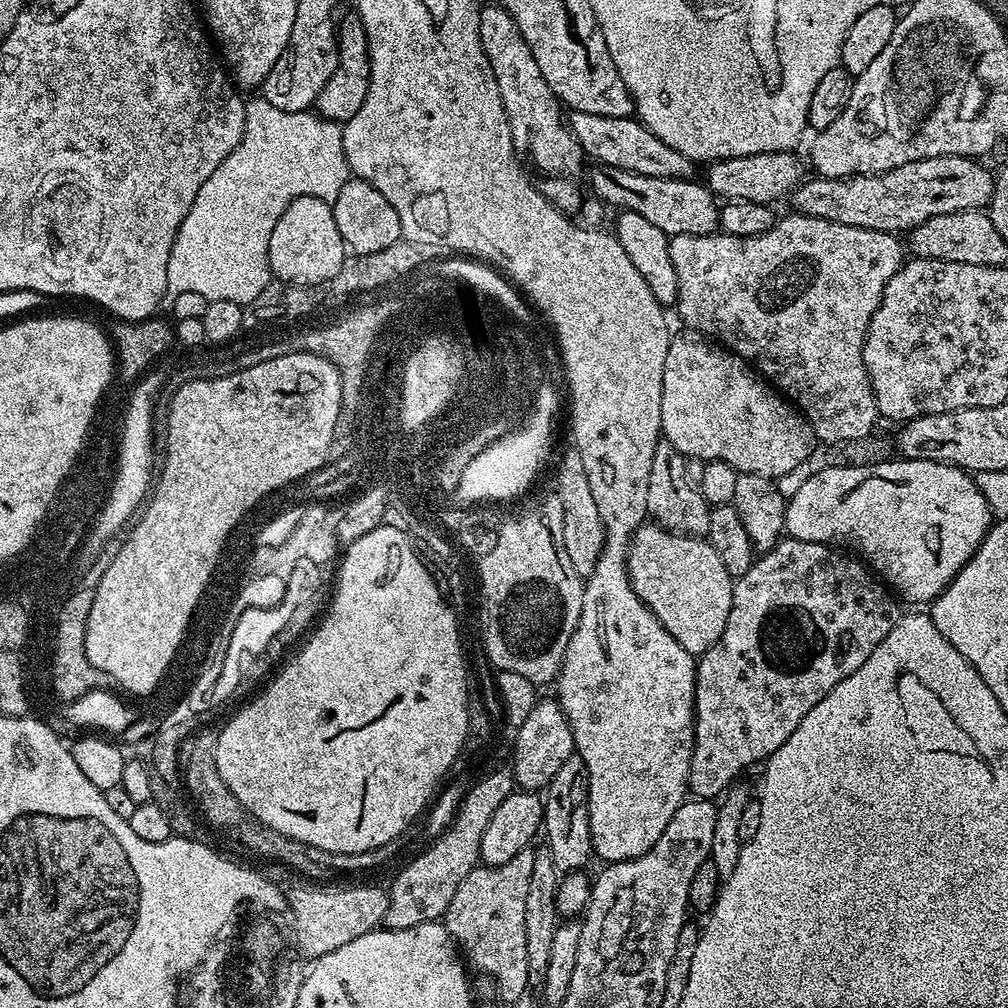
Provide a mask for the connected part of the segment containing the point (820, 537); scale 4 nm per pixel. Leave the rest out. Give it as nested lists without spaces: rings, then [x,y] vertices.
[[[891,458],[881,464],[858,466],[857,468],[827,468],[824,466],[819,470],[813,471],[812,476],[799,487],[798,492],[793,496],[787,497],[784,506],[784,526],[787,535],[791,539],[818,542],[819,544],[829,546],[843,546],[845,549],[853,548],[853,550],[848,550],[855,553],[861,561],[866,562],[867,567],[877,577],[882,578],[885,585],[891,586],[894,589],[897,597],[903,598],[905,596],[912,603],[912,606],[927,605],[929,602],[935,600],[936,597],[941,596],[944,589],[947,588],[948,583],[964,569],[964,563],[979,550],[980,543],[984,540],[984,535],[987,534],[993,523],[994,517],[992,510],[988,507],[986,498],[980,493],[980,487],[976,485],[975,479],[969,473],[965,472],[963,468],[956,468],[953,464],[943,464],[942,462],[934,462],[933,460]]]

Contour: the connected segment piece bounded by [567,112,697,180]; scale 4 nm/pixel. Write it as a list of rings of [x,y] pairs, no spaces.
[[[572,112],[567,117],[568,127],[574,138],[582,146],[585,157],[589,161],[597,160],[597,165],[618,170],[630,170],[634,174],[646,174],[646,178],[674,178],[675,180],[691,180],[697,175],[697,165],[686,154],[678,154],[674,146],[666,146],[658,134],[654,134],[639,119],[602,118],[602,114],[582,114]]]

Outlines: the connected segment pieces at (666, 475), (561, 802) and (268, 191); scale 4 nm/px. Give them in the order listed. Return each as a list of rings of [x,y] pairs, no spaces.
[[[660,439],[658,446],[654,450],[654,462],[650,462],[650,482],[646,486],[646,506],[648,516],[655,523],[674,532],[682,532],[686,536],[707,537],[708,527],[710,526],[710,514],[712,508],[704,500],[699,487],[688,477],[689,461],[683,456],[669,440]]]
[[[575,754],[564,763],[562,770],[548,783],[544,802],[544,823],[542,836],[553,856],[553,862],[561,873],[583,869],[588,859],[593,859],[594,849],[590,838],[590,818],[588,817],[588,781],[582,758]]]
[[[263,96],[247,99],[244,106],[244,130],[243,137],[238,146],[232,151],[222,164],[214,170],[206,182],[202,184],[198,195],[194,198],[194,203],[190,206],[186,218],[183,219],[182,226],[179,227],[179,233],[176,235],[174,246],[171,248],[170,260],[167,262],[167,290],[161,300],[161,309],[170,312],[174,306],[175,299],[184,291],[193,291],[194,294],[202,294],[209,301],[238,302],[241,306],[251,305],[251,302],[266,288],[272,281],[272,270],[269,266],[269,246],[270,235],[274,232],[274,226],[277,220],[282,216],[282,211],[290,202],[300,197],[316,197],[319,200],[332,203],[336,200],[342,186],[350,178],[348,163],[344,148],[343,129],[339,123],[328,120],[313,111],[290,112],[278,110],[276,106],[271,106]]]

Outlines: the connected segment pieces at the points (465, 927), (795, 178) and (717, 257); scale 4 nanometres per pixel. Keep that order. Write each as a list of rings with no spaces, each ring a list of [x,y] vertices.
[[[525,850],[514,854],[510,862],[502,866],[478,866],[462,878],[462,886],[450,898],[450,906],[444,911],[442,923],[448,930],[457,949],[462,953],[463,959],[469,965],[472,964],[480,972],[496,979],[496,992],[501,1001],[525,999],[526,991],[530,988],[527,972],[526,952],[526,896],[530,885],[530,874],[534,865],[534,851]]]
[[[771,152],[753,156],[731,156],[725,160],[713,160],[707,165],[706,183],[713,196],[721,201],[749,200],[775,205],[776,200],[787,197],[805,179],[806,173],[800,160],[792,152]]]
[[[799,214],[781,215],[776,225],[766,234],[758,234],[750,238],[738,238],[713,234],[711,236],[695,236],[694,234],[678,234],[668,241],[670,246],[670,262],[674,266],[674,274],[678,278],[678,298],[674,311],[684,319],[685,329],[699,332],[701,336],[711,338],[717,345],[727,351],[740,356],[773,388],[779,390],[799,411],[805,420],[812,425],[812,432],[817,441],[825,445],[836,442],[845,442],[854,438],[873,435],[872,428],[878,421],[876,399],[868,371],[864,365],[864,339],[872,321],[874,310],[878,310],[882,294],[886,290],[886,282],[894,278],[896,271],[906,259],[906,248],[900,244],[891,232],[875,232],[858,226],[842,226],[838,222],[826,222],[822,218],[810,218]]]

